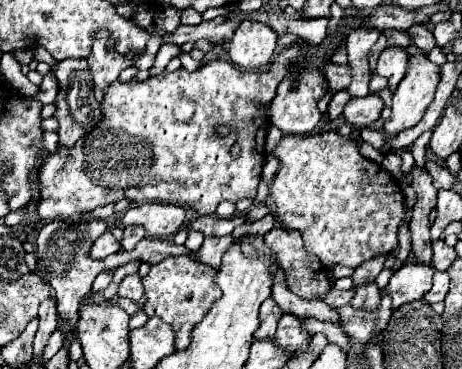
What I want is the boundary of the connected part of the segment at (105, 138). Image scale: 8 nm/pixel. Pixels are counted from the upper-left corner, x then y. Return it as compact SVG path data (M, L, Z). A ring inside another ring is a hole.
M300 46L286 48L278 60L264 72L246 72L224 60L206 62L200 70L188 72L184 68L176 72L160 72L148 80L114 80L102 102L102 120L92 128L86 138L78 140L72 148L58 146L54 154L48 154L40 166L40 200L38 216L46 220L70 218L74 214L92 212L96 206L114 204L118 200L156 200L178 206L190 206L198 214L214 214L222 200L238 202L242 198L254 200L262 166L266 162L266 130L268 118L262 116L258 104L268 106L274 100L274 92L290 66L296 66ZM224 124L230 128L226 138L218 138L214 128ZM240 144L240 154L234 158L230 148Z

